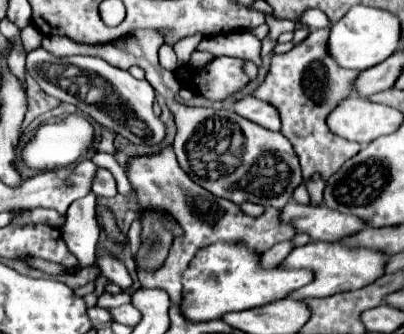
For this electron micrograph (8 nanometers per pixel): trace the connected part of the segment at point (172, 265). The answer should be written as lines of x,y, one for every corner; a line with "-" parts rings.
165,147
159,155
131,159
129,169
127,169
127,177
137,191
141,207
149,207
149,205
163,207
173,217
177,217
177,223
183,229
183,237
173,241
169,257
159,271
155,271
155,273
137,271
137,277
143,287
165,289
173,303
181,301
181,275
201,247
207,247
217,241
229,241
229,243
243,241
249,247
253,247
257,253
265,253
275,243
289,241
295,235
293,227
279,221
279,215
281,215
279,209
271,207
271,209
265,209
265,213
261,217
249,217
249,215
241,213
239,205
225,201
225,199
219,199
219,197
211,195
209,191
205,191
203,187
199,187
197,183
193,183
189,179
189,175
179,167
171,147

